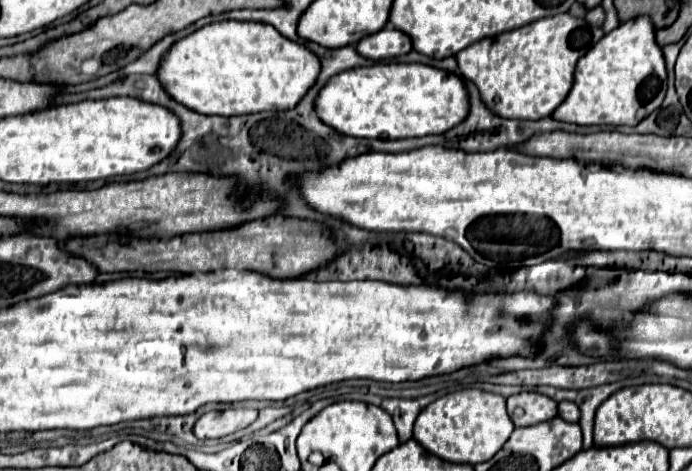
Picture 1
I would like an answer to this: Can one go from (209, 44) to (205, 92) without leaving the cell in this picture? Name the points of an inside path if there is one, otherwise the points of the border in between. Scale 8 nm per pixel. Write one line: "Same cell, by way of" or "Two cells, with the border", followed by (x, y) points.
Same cell, by way of (207, 68)

